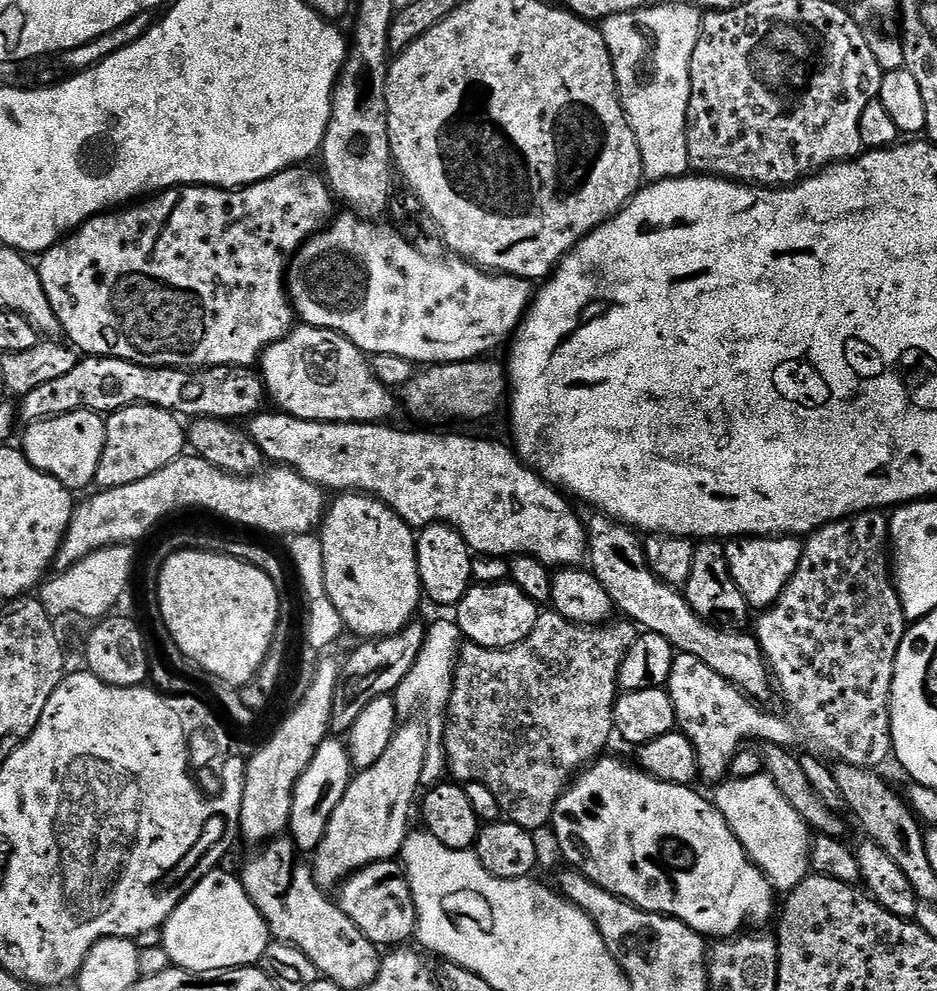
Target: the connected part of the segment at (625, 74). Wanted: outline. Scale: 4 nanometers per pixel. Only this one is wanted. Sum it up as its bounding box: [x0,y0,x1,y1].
[602,2,701,181]

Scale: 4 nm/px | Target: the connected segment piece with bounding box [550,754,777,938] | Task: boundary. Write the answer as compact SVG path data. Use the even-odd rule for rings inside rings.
M611 754L595 761L591 766L583 769L575 777L562 798L558 798L555 810L552 811L550 821L550 832L556 835L556 844L560 847L560 852L565 856L567 863L571 867L584 873L586 878L590 878L592 884L596 884L602 890L606 890L610 895L616 896L619 900L624 900L627 904L632 904L644 912L656 912L659 916L672 916L676 920L681 920L686 926L690 926L695 932L700 933L705 938L732 938L743 930L747 924L764 924L768 919L773 919L774 909L777 907L777 897L767 876L749 860L743 848L736 842L736 836L730 830L726 818L711 799L699 796L695 792L695 787L687 784L671 784L656 780L639 767L631 768L628 764L623 764L620 760L615 760Z

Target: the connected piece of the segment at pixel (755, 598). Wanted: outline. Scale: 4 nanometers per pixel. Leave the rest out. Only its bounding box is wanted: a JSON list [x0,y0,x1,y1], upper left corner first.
[724,536,804,609]

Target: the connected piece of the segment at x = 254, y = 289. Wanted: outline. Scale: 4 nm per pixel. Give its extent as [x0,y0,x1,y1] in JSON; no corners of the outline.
[38,166,334,370]

